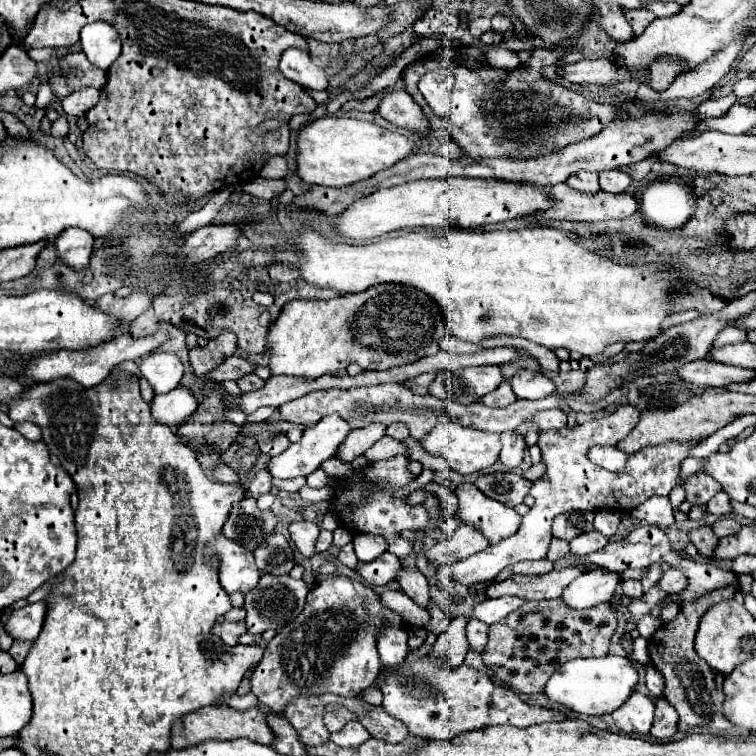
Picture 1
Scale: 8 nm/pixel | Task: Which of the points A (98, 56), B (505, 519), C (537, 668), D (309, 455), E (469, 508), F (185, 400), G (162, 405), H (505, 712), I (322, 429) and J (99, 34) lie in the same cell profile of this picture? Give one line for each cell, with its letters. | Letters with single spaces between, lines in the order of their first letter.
A J
B E
C
D I
F G
H

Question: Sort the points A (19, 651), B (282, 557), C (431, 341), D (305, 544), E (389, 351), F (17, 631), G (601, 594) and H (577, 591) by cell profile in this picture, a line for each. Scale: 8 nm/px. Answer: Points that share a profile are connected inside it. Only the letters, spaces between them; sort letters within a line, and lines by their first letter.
A
B
C E
D
F
G H

